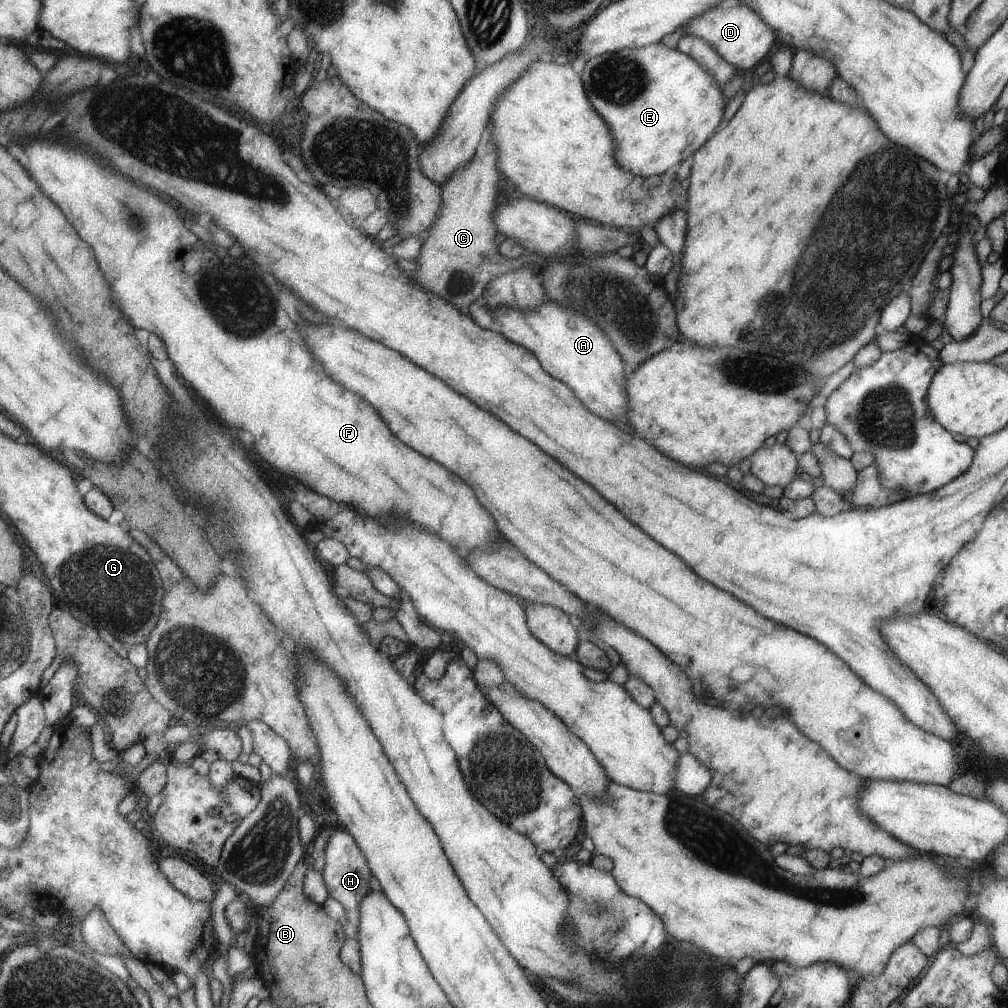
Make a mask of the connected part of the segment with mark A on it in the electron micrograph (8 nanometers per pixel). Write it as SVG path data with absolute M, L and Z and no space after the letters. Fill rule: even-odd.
M549 300L536 309L525 311L501 307L490 313L490 316L501 324L503 338L532 352L541 368L549 376L569 386L589 411L613 424L617 420L625 422L628 394L624 362L605 333L591 319L583 313L561 309L557 303Z

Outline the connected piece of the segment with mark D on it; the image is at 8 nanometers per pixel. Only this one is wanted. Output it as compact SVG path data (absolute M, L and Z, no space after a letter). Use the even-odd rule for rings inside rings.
M747 5L731 6L728 9L720 9L716 6L703 11L701 15L689 19L685 25L683 36L697 37L704 40L715 49L715 52L734 66L739 73L753 68L769 50L775 41L775 33L766 25L760 16L751 12Z

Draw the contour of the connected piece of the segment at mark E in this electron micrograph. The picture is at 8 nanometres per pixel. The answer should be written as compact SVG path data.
M660 42L651 43L642 47L632 49L619 49L612 53L605 53L589 59L589 62L585 62L585 68L579 74L584 90L586 91L586 97L591 108L604 120L606 127L609 129L613 139L613 146L615 146L615 152L613 152L613 158L617 162L617 166L625 168L625 170L631 170L631 173L640 177L652 177L653 175L660 175L670 168L675 168L684 158L692 156L706 140L709 138L709 134L713 132L713 129L718 125L723 115L729 116L727 113L727 106L723 108L722 96L720 94L720 88L713 77L704 68L701 68L697 61L694 61L690 56L680 53L676 49L669 49L662 45Z

